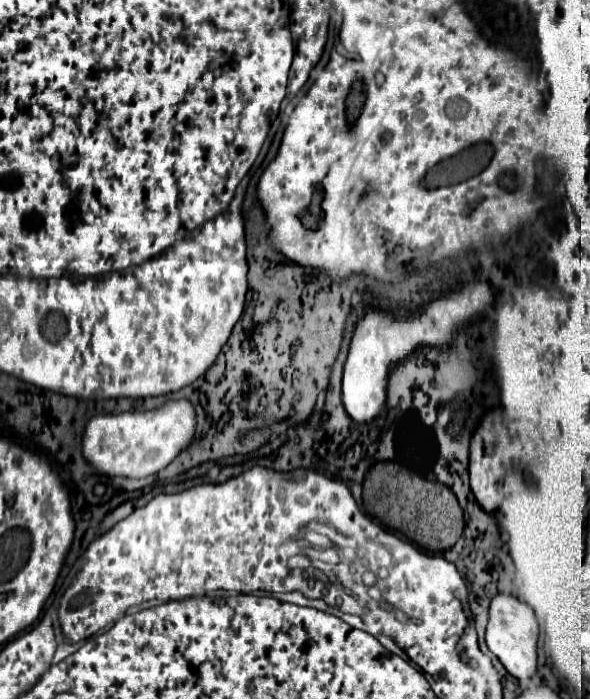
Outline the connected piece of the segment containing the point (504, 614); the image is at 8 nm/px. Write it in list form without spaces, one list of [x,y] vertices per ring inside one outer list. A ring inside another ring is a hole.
[[[498,593],[490,601],[490,619],[486,629],[486,645],[488,649],[502,661],[506,671],[520,681],[528,679],[536,671],[536,643],[538,643],[538,621],[532,611],[532,607],[524,601],[520,601],[514,595]],[[532,663],[532,665],[530,665]],[[532,667],[532,671],[530,671]]]

